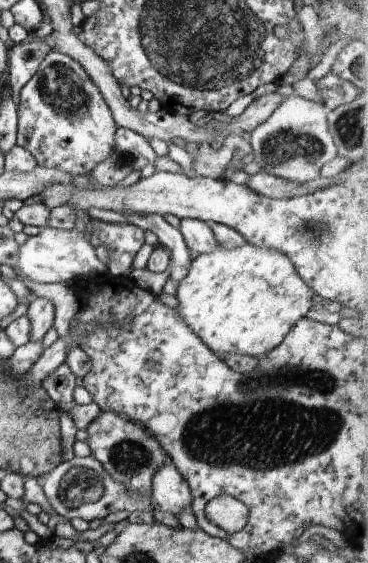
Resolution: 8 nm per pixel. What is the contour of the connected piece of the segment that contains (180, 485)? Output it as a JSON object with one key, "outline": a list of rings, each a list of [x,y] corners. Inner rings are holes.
{"outline":[[[169,459],[152,478],[150,494],[153,508],[172,512],[175,516],[192,506],[192,494],[187,482]]]}

